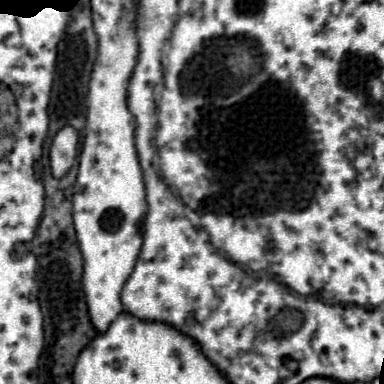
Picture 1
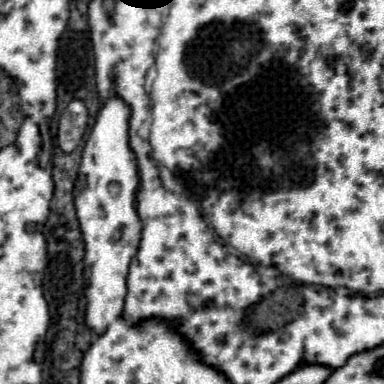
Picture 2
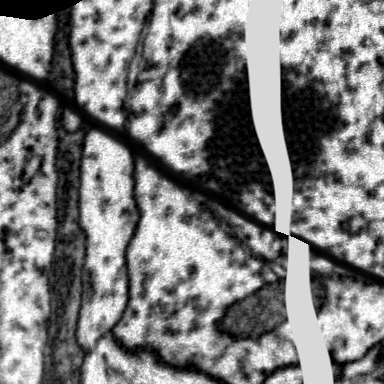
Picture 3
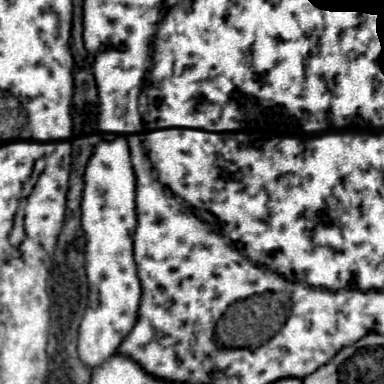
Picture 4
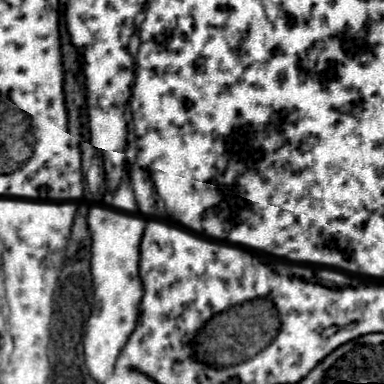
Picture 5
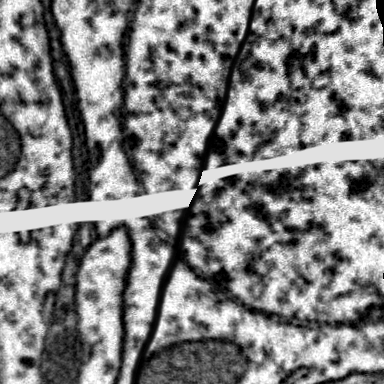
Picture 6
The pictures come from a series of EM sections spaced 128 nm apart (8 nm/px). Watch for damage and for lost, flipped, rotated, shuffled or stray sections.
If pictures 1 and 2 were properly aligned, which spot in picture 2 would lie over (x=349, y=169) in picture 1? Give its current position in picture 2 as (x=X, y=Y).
(x=352, y=149)

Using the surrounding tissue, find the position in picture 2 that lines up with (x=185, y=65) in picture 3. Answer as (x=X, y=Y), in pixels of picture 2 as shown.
(x=200, y=51)

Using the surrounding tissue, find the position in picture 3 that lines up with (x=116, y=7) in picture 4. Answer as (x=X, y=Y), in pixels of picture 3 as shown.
(x=98, y=9)

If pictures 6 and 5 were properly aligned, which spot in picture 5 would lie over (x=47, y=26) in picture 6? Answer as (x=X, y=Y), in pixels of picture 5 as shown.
(x=59, y=24)

